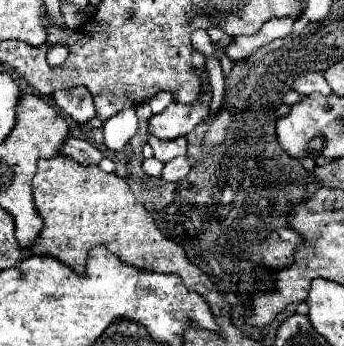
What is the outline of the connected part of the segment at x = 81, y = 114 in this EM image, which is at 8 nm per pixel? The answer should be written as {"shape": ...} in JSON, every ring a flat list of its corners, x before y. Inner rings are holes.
{"shape":[[69,88,69,90,59,90,53,94,57,106,69,114,75,122,85,124,95,116,95,106,93,106,93,96,87,88]]}

